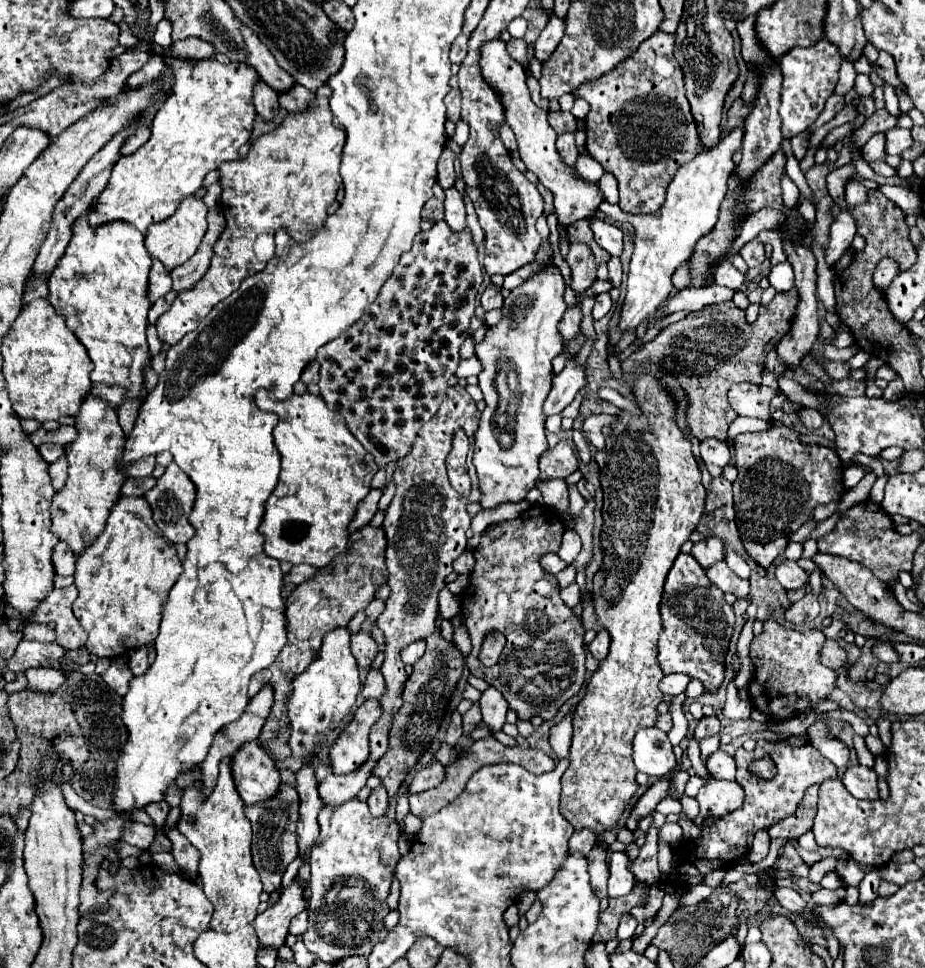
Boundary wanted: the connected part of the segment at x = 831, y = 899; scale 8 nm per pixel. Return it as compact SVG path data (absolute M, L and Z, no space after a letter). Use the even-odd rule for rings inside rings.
M838 887L834 891L828 891L828 889L820 889L812 895L814 903L818 905L836 905L840 901L844 901L844 895L846 895L846 889L844 887Z

